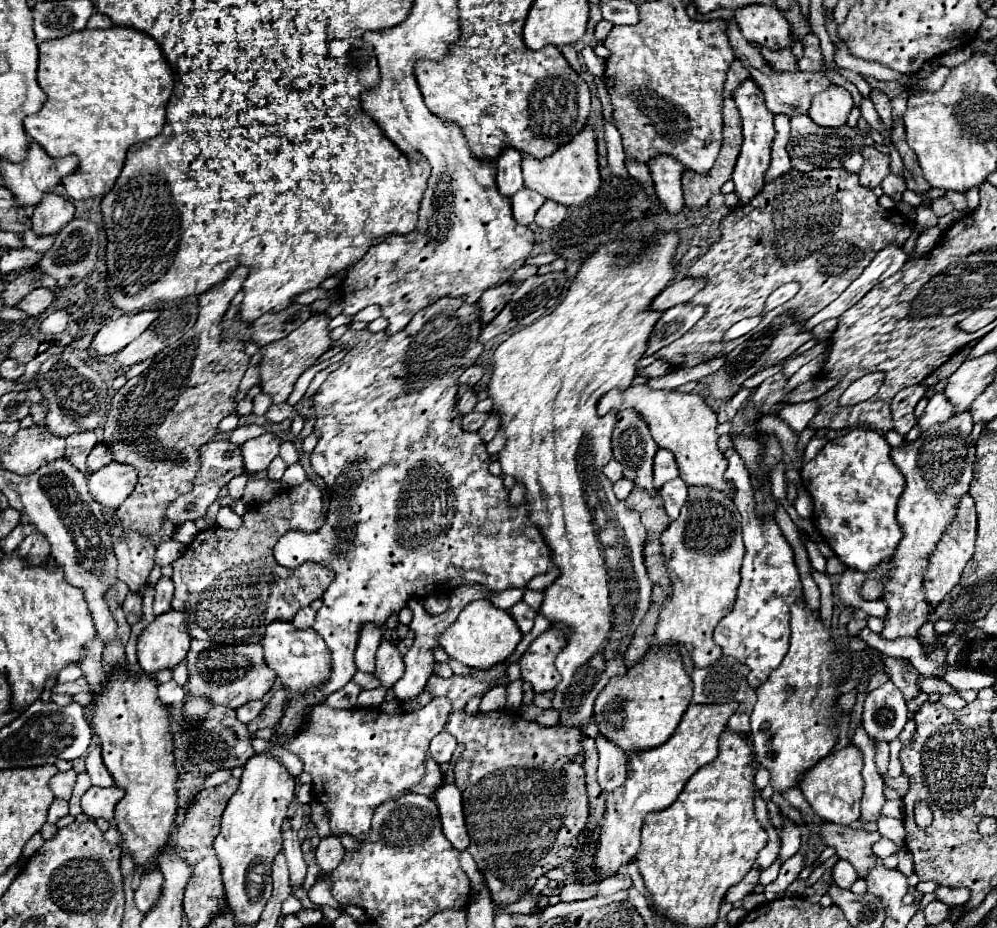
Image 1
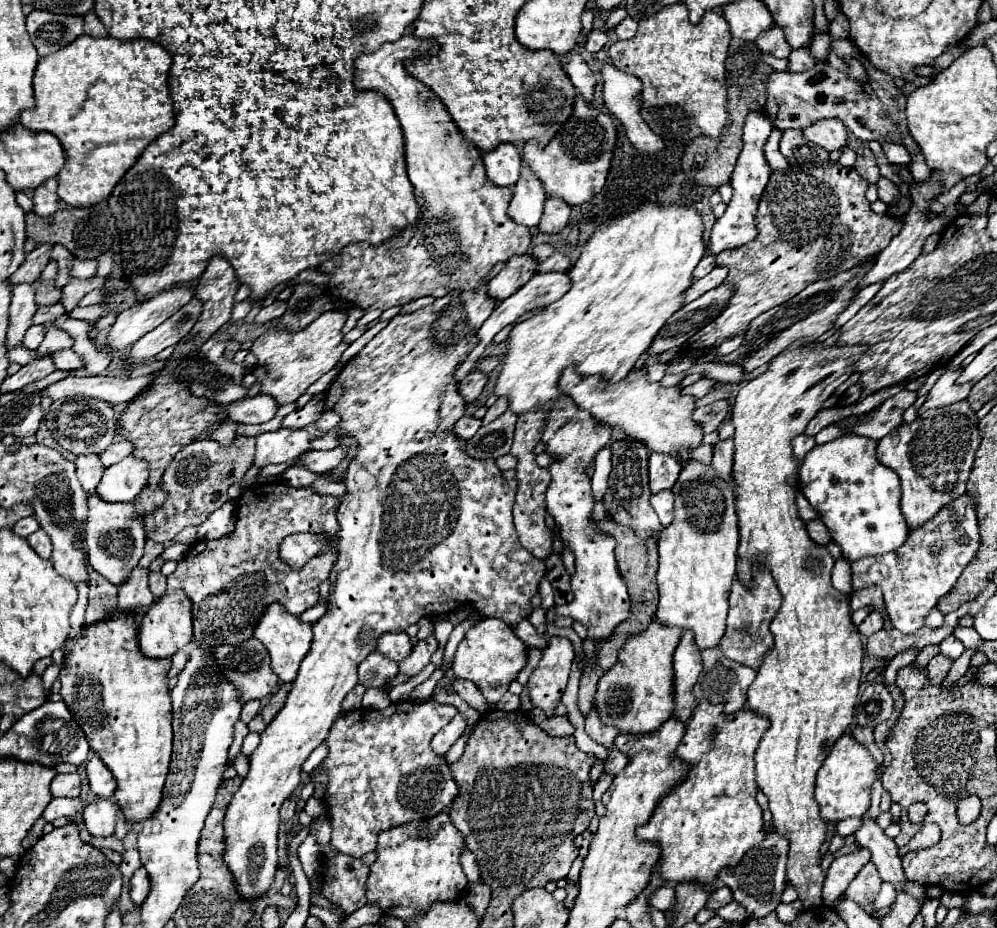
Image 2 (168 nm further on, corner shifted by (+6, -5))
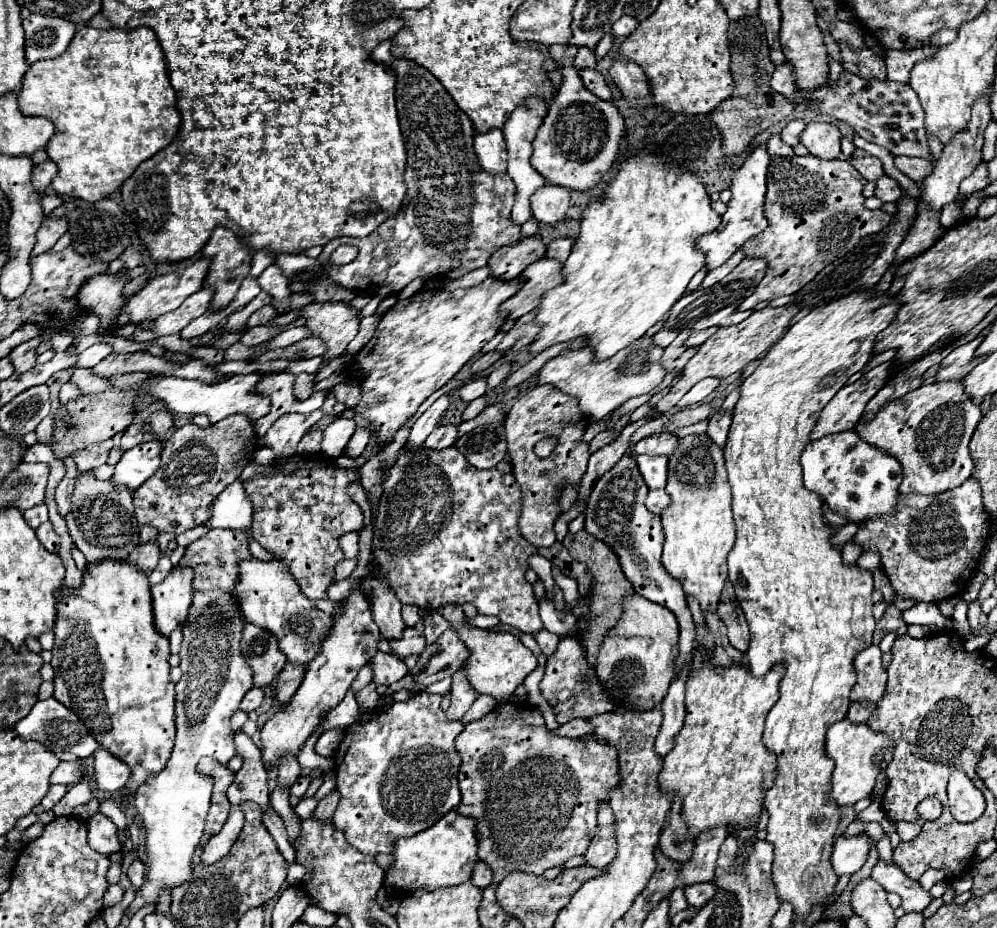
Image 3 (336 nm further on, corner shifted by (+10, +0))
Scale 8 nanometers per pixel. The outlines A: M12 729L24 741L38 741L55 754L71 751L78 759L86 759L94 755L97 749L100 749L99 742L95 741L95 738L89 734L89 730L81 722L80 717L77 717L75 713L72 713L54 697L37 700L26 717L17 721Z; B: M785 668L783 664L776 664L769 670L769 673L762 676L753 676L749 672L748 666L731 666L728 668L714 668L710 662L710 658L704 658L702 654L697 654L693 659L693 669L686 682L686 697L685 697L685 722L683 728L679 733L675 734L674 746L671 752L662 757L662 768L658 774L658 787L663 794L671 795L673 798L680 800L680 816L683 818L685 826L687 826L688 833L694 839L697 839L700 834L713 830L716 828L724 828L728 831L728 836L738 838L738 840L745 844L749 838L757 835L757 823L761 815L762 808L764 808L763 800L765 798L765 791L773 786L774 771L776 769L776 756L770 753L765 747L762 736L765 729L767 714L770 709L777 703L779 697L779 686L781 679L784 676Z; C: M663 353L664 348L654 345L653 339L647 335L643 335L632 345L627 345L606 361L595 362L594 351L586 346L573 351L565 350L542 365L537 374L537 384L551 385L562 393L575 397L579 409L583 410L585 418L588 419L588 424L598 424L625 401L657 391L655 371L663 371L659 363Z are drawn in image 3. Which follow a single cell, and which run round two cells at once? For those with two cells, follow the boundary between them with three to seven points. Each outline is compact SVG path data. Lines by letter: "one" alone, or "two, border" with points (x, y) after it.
A: one
B: one
C: one

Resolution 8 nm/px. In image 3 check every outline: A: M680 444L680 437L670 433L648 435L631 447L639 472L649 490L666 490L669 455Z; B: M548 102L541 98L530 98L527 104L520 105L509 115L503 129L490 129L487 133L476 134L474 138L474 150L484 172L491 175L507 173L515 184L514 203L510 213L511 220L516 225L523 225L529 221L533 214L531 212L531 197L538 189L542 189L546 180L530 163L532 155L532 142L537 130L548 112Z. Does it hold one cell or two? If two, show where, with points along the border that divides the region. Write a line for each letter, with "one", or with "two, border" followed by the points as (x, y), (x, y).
A: two, border (635, 455), (645, 453), (668, 456)
B: two, border (502, 129), (507, 151), (506, 171)

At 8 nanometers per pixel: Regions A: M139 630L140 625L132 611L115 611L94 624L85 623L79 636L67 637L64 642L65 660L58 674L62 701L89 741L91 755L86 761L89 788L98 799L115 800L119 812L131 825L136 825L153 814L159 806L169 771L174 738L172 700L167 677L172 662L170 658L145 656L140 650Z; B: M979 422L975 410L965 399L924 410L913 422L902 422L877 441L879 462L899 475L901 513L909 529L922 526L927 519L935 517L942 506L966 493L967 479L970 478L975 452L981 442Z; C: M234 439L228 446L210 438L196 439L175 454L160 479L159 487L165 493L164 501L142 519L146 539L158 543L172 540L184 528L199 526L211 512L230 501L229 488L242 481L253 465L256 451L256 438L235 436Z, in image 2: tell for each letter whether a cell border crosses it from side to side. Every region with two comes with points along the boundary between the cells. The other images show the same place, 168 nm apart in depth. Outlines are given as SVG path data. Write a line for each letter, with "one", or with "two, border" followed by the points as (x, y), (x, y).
A: two, border (91, 752), (97, 754), (116, 781), (114, 799)
B: one
C: one

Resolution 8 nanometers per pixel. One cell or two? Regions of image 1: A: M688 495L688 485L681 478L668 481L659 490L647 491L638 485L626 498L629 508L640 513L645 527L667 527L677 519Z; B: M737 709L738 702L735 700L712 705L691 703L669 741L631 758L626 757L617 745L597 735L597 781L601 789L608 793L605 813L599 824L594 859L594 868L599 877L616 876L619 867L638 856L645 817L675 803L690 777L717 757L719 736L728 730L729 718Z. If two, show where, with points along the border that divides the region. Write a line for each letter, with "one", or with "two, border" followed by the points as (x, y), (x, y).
A: two, border (658, 490), (664, 511), (671, 520)
B: two, border (628, 758), (627, 776), (624, 783), (608, 793)

